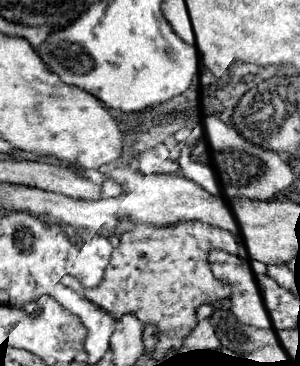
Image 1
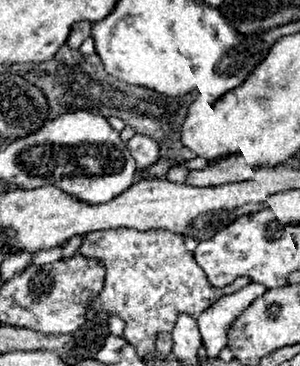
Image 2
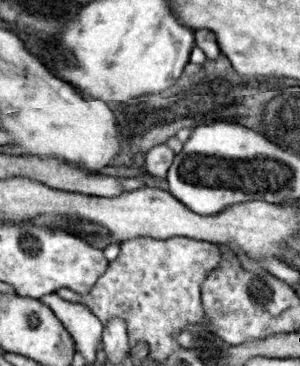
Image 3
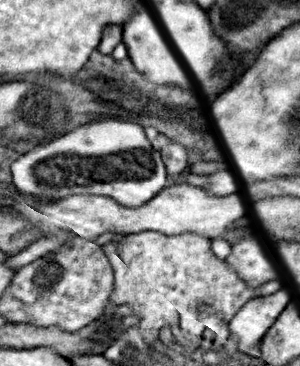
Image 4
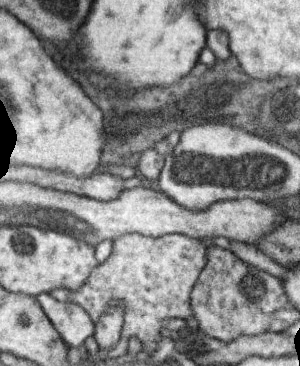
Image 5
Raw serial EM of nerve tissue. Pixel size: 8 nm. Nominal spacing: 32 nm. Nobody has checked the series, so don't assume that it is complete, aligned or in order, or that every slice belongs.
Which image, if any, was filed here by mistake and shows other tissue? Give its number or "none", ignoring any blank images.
none

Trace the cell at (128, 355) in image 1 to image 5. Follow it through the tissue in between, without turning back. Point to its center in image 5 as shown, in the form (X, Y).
(107, 328)

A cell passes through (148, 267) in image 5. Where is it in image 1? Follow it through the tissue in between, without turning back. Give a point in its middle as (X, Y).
(162, 271)

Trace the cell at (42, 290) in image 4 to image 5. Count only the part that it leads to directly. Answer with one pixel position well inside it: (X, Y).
(232, 298)

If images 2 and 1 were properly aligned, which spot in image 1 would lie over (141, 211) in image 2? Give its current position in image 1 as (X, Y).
(172, 201)

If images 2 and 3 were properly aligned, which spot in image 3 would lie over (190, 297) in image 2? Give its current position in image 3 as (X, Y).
(111, 305)

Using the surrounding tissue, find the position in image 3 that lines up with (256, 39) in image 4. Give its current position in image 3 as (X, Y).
(28, 30)

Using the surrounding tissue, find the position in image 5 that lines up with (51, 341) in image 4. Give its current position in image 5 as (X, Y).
(245, 351)

